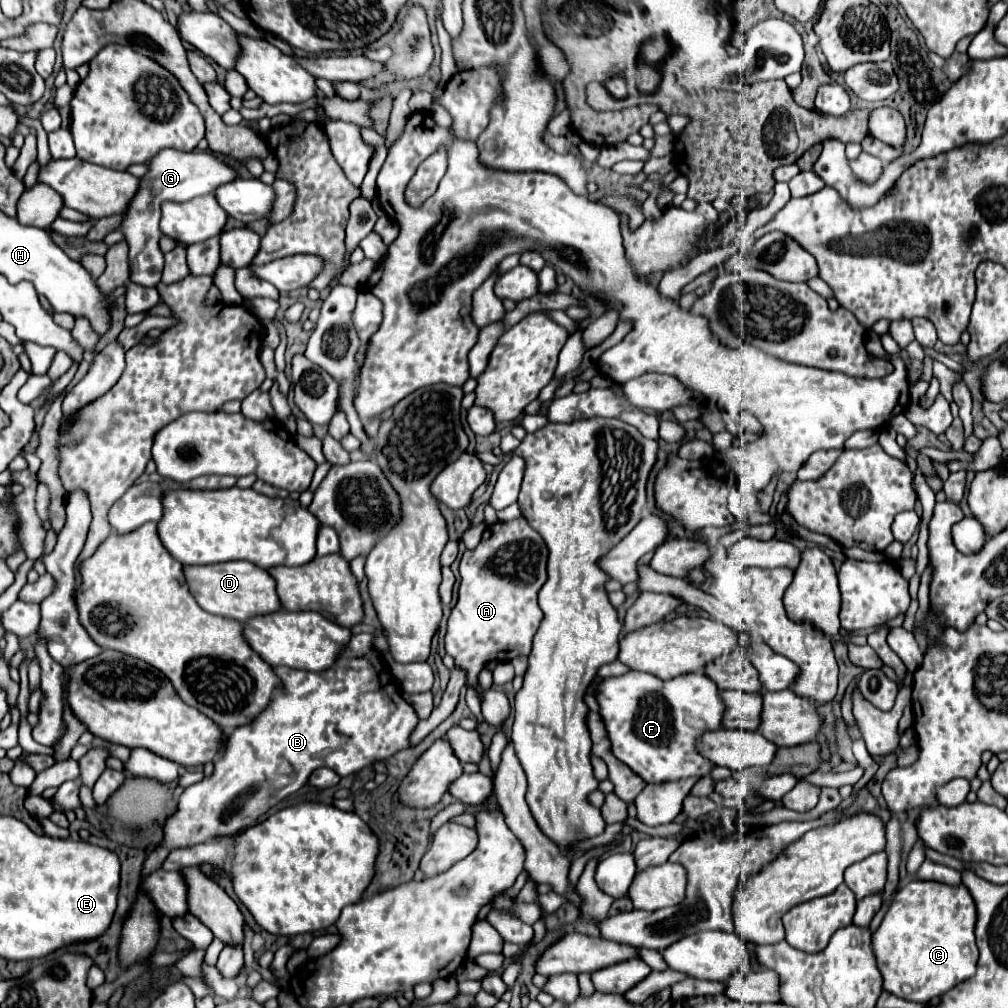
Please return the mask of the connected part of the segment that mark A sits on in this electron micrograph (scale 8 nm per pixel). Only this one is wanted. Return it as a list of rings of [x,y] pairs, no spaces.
[[[525,517],[507,521],[507,523],[497,521],[485,527],[477,549],[465,551],[461,557],[459,599],[455,607],[451,609],[451,615],[447,621],[445,649],[455,659],[455,665],[467,671],[467,685],[475,685],[479,689],[479,695],[483,695],[483,689],[477,685],[477,675],[489,661],[509,661],[517,655],[531,653],[533,637],[543,619],[543,613],[537,605],[537,593],[547,581],[547,557],[549,557],[549,551],[545,541],[541,539],[541,535],[535,533],[535,529],[531,529]]]

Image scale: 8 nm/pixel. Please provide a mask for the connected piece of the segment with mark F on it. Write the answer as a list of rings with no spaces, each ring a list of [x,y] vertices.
[[[629,671],[621,677],[603,679],[599,685],[597,701],[607,735],[611,739],[613,755],[633,773],[637,773],[645,783],[669,783],[687,777],[705,777],[715,767],[707,757],[701,757],[701,753],[697,753],[697,741],[703,733],[717,731],[721,727],[725,701],[721,701],[721,691],[717,689],[717,683],[709,681],[709,677],[705,677],[703,673],[689,673],[683,677],[661,681],[651,673]]]

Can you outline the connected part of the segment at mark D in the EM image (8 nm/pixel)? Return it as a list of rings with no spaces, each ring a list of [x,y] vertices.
[[[229,561],[195,567],[185,565],[185,577],[197,603],[213,615],[245,623],[251,617],[275,613],[281,609],[281,601],[275,591],[275,579],[267,571],[257,569],[257,565],[253,565],[251,561]]]

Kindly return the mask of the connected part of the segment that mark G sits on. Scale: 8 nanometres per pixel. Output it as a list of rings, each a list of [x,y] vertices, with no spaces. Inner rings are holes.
[[[163,149],[159,155],[155,155],[149,161],[149,173],[141,181],[141,189],[133,197],[123,223],[121,231],[127,237],[129,245],[129,265],[131,265],[131,281],[139,283],[143,287],[155,287],[161,281],[163,271],[163,253],[159,249],[161,229],[159,229],[159,217],[161,217],[161,203],[163,201],[175,201],[185,203],[193,197],[201,195],[213,195],[215,189],[229,181],[237,181],[239,173],[223,161],[221,155],[215,155],[211,151],[177,151],[177,149]]]

